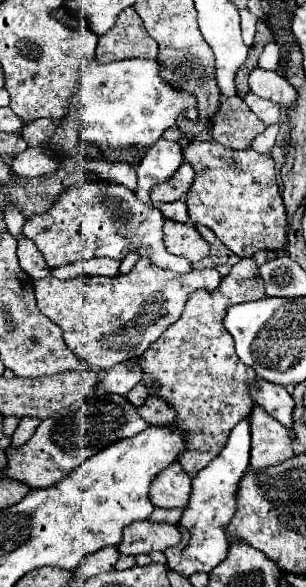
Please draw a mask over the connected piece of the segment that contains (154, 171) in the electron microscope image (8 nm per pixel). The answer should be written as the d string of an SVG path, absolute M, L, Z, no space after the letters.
M165 138L157 140L157 144L153 144L153 148L147 150L137 168L137 200L141 200L143 204L152 204L152 200L149 199L151 188L171 178L181 166L181 158L183 156L177 142L169 142Z

